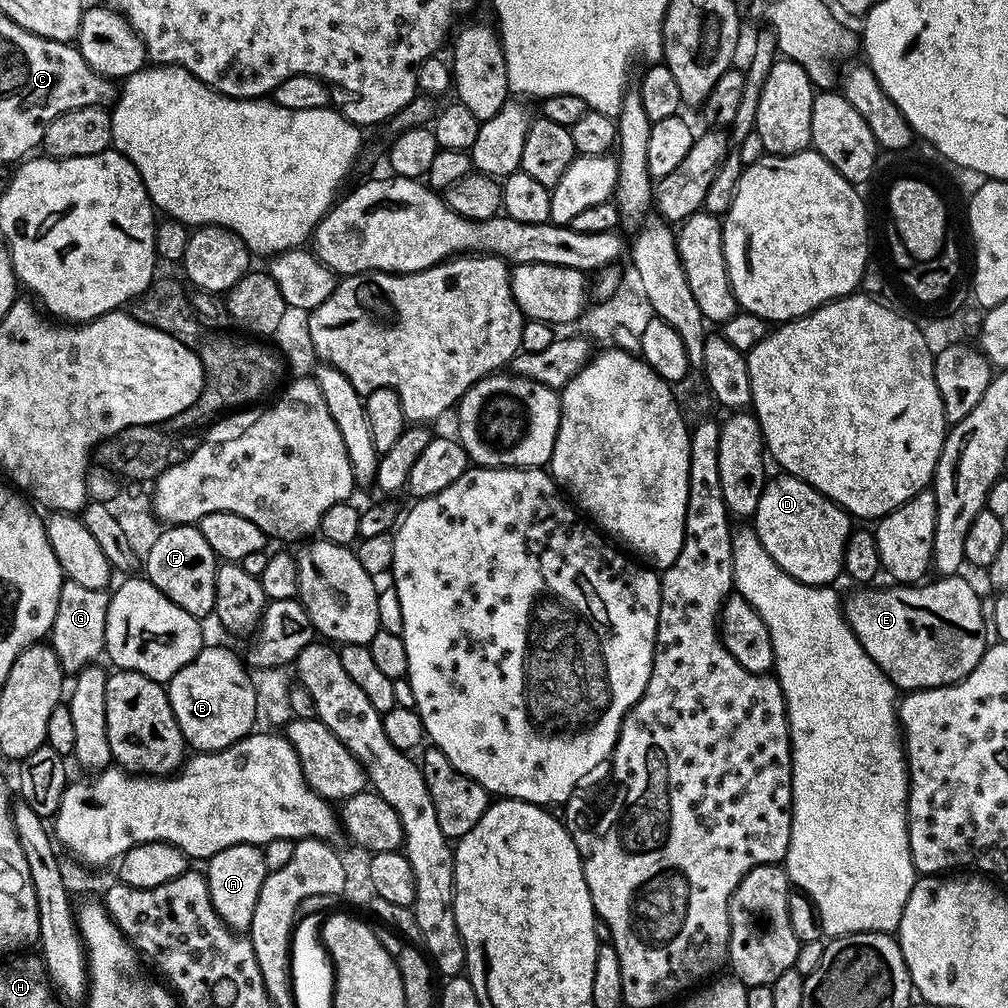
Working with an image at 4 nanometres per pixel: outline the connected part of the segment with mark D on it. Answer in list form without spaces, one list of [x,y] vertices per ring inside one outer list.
[[[779,475],[765,483],[762,498],[758,498],[754,517],[758,538],[762,538],[766,554],[800,584],[831,585],[832,579],[844,571],[844,551],[854,531],[853,517],[797,476]]]

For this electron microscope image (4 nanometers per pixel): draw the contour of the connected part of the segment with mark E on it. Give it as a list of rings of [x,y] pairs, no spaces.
[[[963,575],[942,576],[933,579],[933,584],[929,582],[921,583],[919,586],[892,586],[896,588],[876,588],[877,586],[864,586],[856,592],[852,597],[843,601],[844,617],[848,620],[850,630],[854,630],[854,634],[858,638],[858,642],[862,642],[862,650],[866,650],[866,654],[870,654],[870,658],[874,658],[874,662],[878,662],[878,666],[886,675],[892,679],[892,683],[897,689],[903,690],[905,693],[917,692],[923,688],[941,688],[947,684],[956,684],[962,678],[966,678],[966,674],[970,674],[970,670],[974,670],[974,666],[978,666],[978,662],[982,658],[985,648],[989,647],[986,642],[986,622],[982,618],[982,599],[981,593],[976,593],[976,588],[968,580],[963,580]]]

